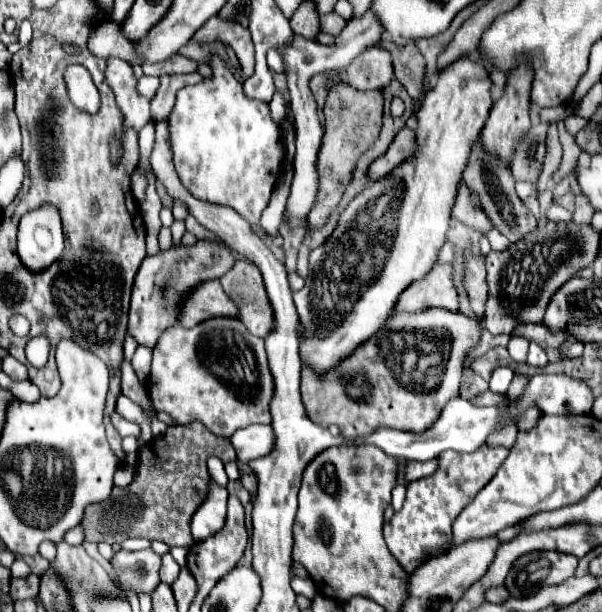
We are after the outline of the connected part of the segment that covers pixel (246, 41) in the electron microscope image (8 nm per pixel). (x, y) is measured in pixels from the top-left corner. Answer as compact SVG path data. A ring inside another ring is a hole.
M213 16L193 34L191 42L197 42L197 44L221 42L225 46L231 46L239 58L243 76L249 78L249 74L253 74L253 66L255 66L253 42L251 42L251 34L245 26L237 26L237 22L225 22L223 18Z

